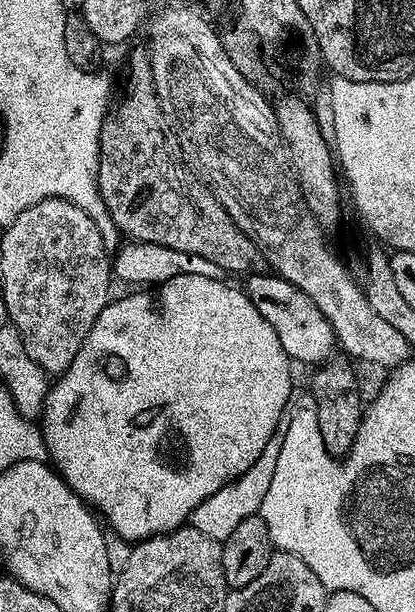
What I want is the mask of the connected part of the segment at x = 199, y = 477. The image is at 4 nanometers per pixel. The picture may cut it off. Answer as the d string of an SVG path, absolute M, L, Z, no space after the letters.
M197 274L174 276L174 280L161 282L157 290L140 288L132 292L136 294L128 294L125 298L113 297L108 305L102 308L98 320L94 320L94 328L90 328L70 368L66 368L64 373L51 383L44 401L43 447L51 465L64 479L65 484L83 498L101 519L107 522L108 518L107 525L110 530L112 525L113 532L120 538L129 538L129 543L135 544L143 542L145 538L168 534L171 530L185 525L191 519L194 508L198 508L198 504L202 504L206 496L214 496L218 488L242 476L242 472L246 472L246 468L250 468L250 464L254 464L254 460L262 456L262 448L266 448L289 409L290 399L293 397L293 363L278 341L274 328L266 324L265 318L258 313L258 308L254 308L247 293L241 287L239 290L228 282L220 281L219 277Z

